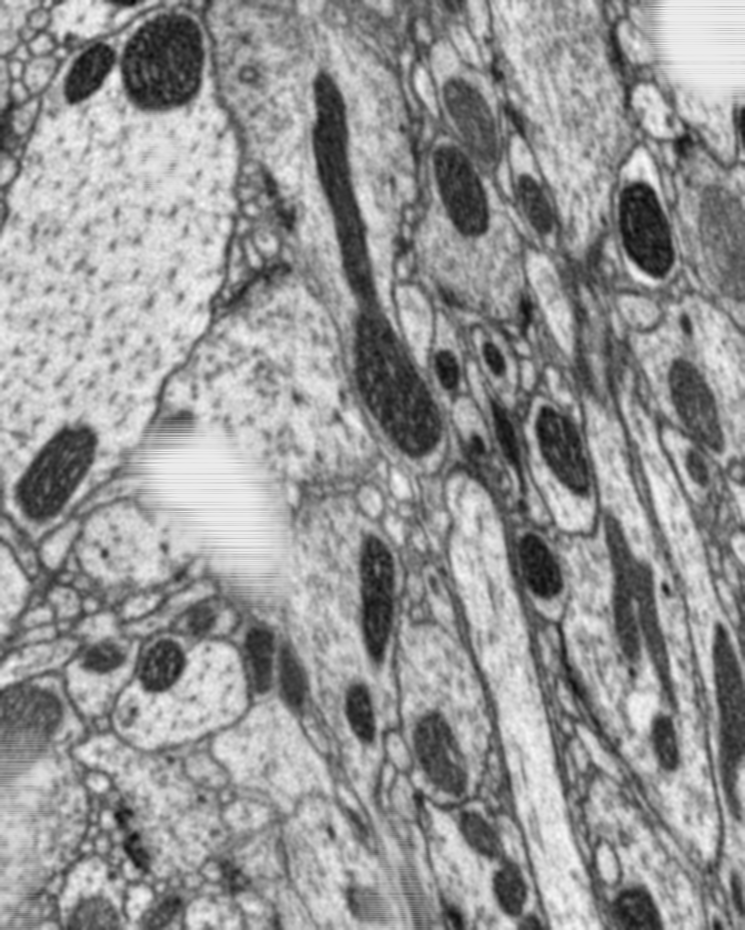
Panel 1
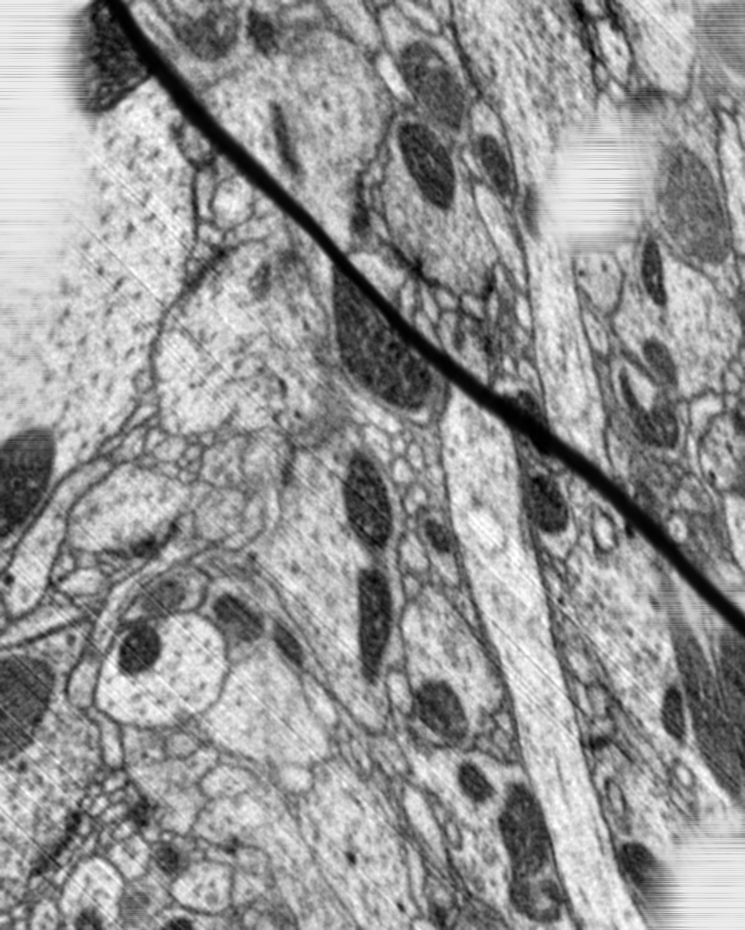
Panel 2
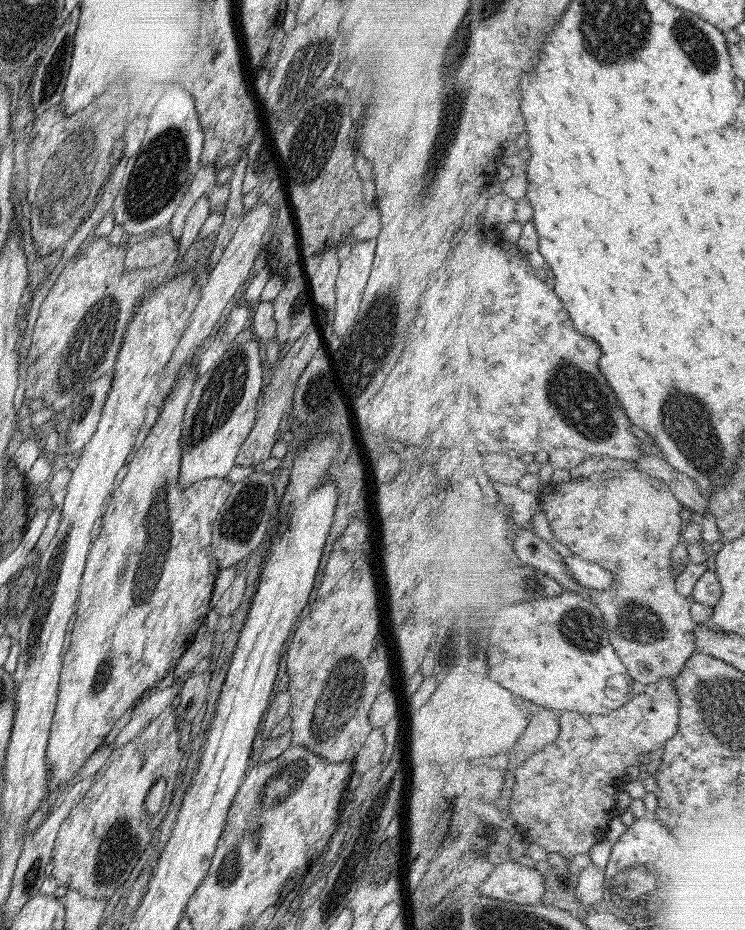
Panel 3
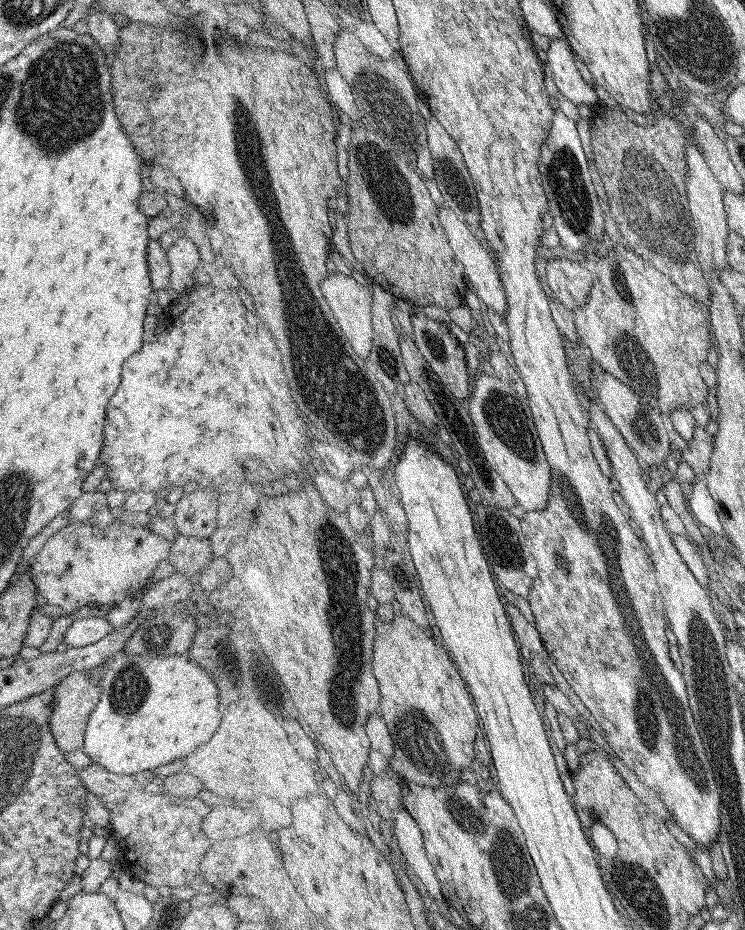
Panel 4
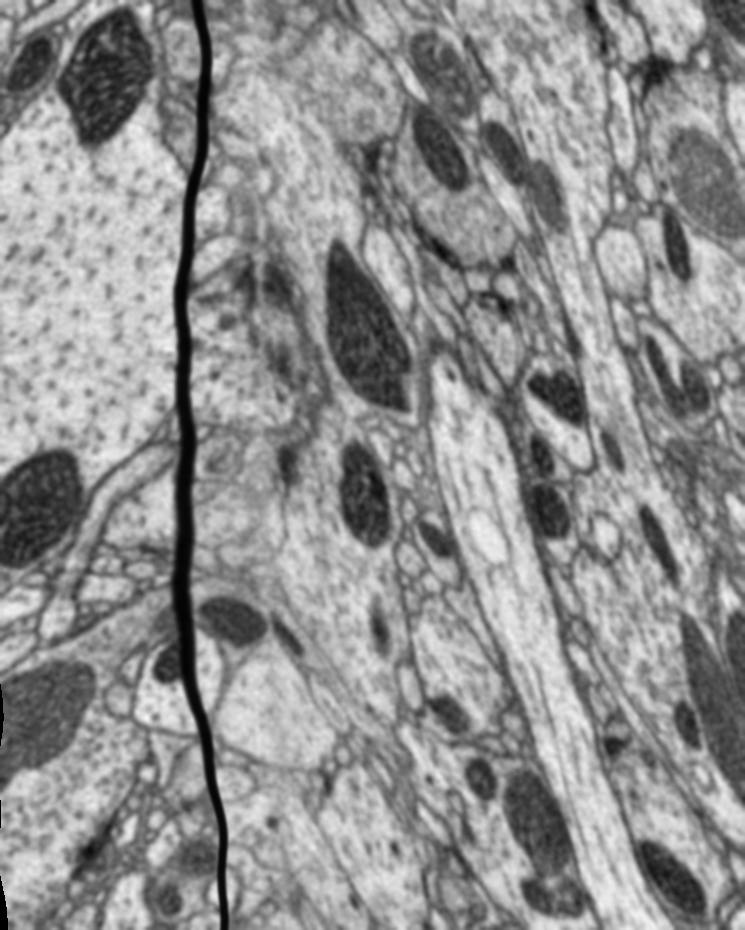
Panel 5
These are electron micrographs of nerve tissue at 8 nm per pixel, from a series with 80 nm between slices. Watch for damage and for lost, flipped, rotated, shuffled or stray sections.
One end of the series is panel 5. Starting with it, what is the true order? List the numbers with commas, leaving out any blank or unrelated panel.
5, 2, 4, 1, 3

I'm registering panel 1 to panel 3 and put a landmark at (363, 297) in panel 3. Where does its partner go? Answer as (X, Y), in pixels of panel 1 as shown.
(400, 336)

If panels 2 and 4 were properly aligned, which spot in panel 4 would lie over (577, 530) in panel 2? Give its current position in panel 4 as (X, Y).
(541, 568)

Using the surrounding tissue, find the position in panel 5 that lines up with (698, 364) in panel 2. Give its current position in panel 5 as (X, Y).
(721, 335)

